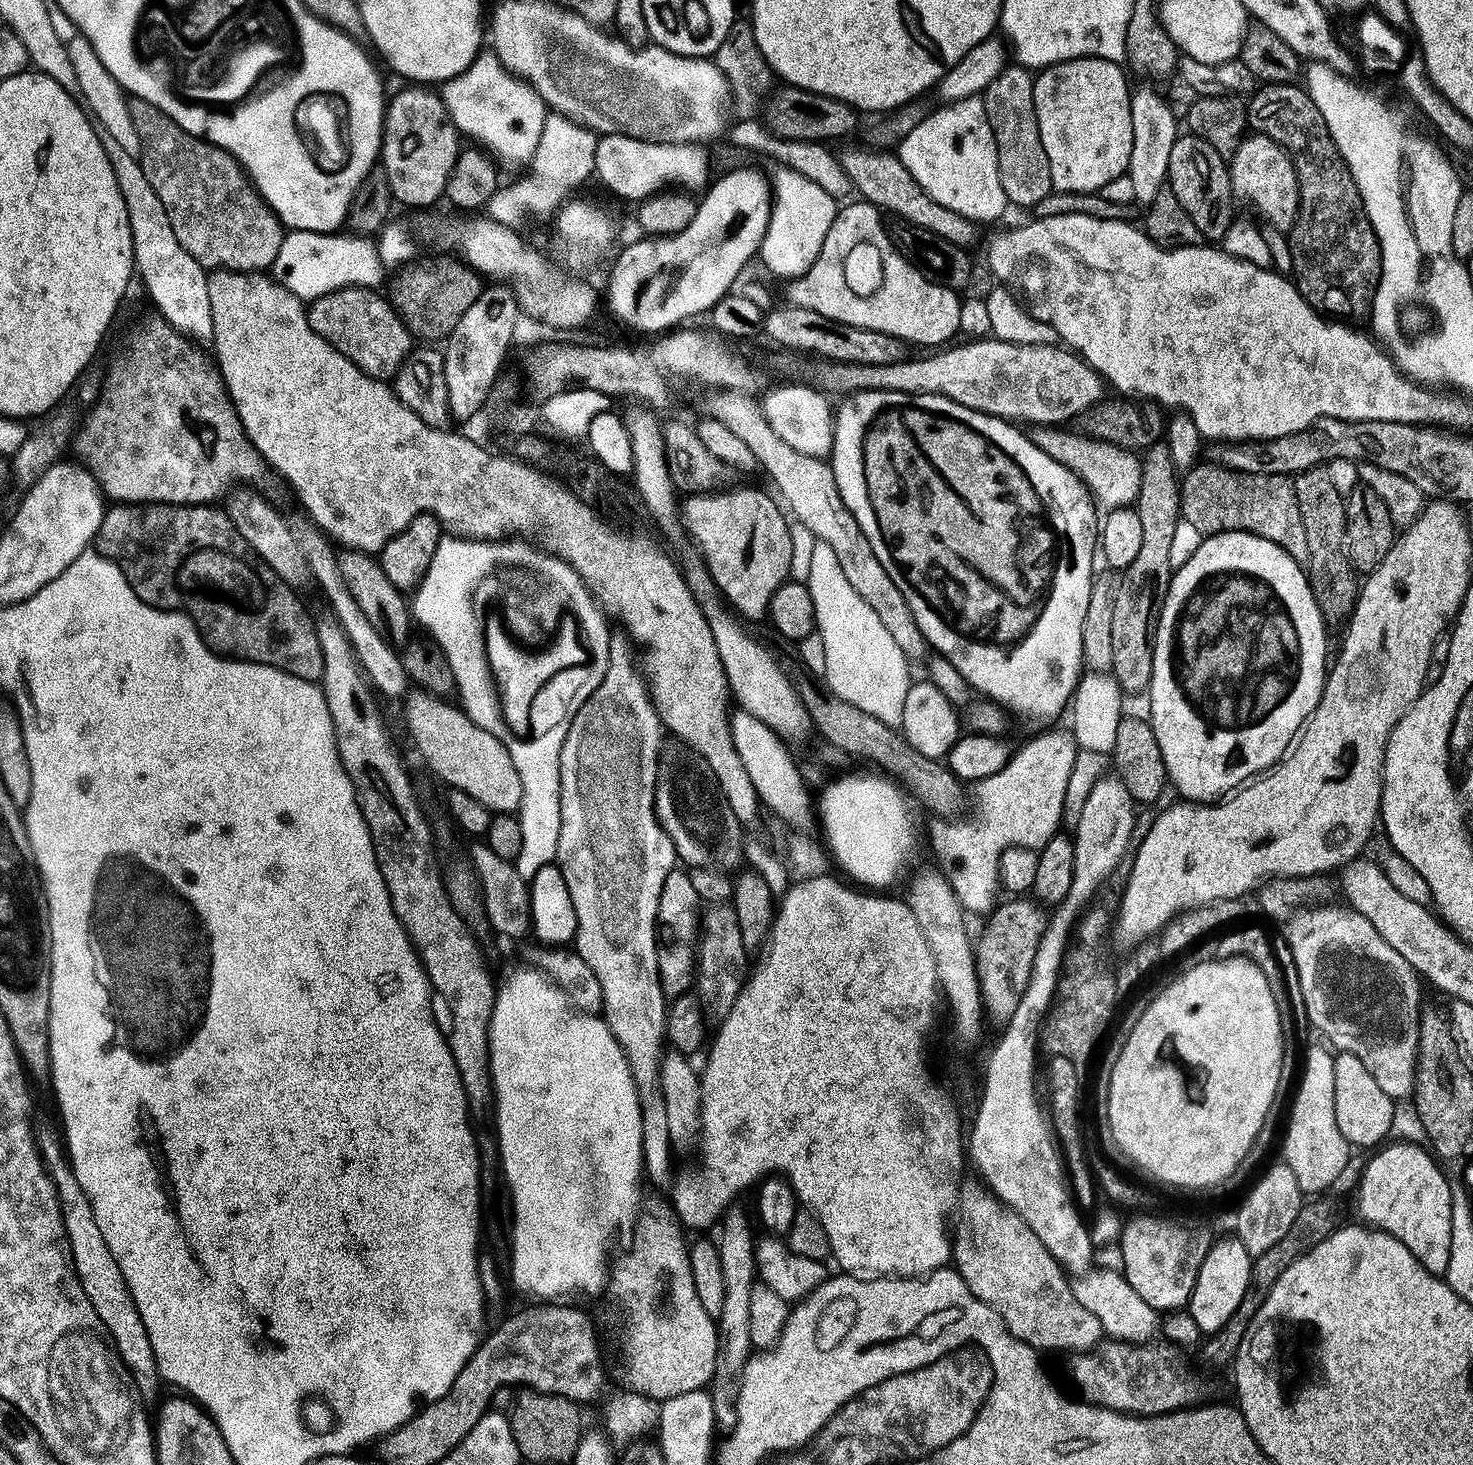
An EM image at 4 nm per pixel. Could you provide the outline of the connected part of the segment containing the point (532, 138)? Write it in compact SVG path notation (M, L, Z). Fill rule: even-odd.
M490 50L481 51L462 74L441 85L440 95L447 108L448 116L458 132L486 143L485 147L492 151L501 163L504 161L512 166L531 163L542 135L548 107L541 95L530 87L527 81L514 76L504 67L496 53Z

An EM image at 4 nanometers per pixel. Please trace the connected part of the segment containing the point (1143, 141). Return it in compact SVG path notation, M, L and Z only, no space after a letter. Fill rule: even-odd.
M1152 88L1135 89L1130 102L1130 126L1132 127L1132 145L1130 146L1130 162L1126 173L1126 184L1132 187L1131 199L1141 206L1154 202L1158 190L1165 187L1170 166L1170 150L1178 137L1176 116L1172 108Z

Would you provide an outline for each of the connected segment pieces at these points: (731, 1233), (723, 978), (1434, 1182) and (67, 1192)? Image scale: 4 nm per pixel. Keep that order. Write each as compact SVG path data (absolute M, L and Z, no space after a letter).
M726 1210L720 1220L720 1240L717 1239L719 1257L722 1259L722 1278L725 1283L725 1301L722 1312L716 1317L716 1337L719 1340L715 1372L712 1375L710 1393L713 1400L715 1425L730 1430L736 1424L736 1400L740 1389L740 1378L745 1362L752 1355L750 1338L750 1296L756 1283L755 1237L749 1229L748 1216L742 1210Z
M709 903L702 912L702 931L698 936L694 977L695 995L707 1015L709 1012L710 1015L716 1016L715 1018L723 1018L734 1006L741 988L746 984L746 973L750 968L747 955L749 956L749 953L742 942L738 918L731 903Z
M1388 1142L1363 1165L1360 1181L1354 1189L1356 1212L1365 1225L1389 1232L1426 1270L1443 1277L1450 1266L1450 1238L1452 1237L1452 1184L1439 1168L1437 1157L1427 1147L1416 1142Z
M37 1127L34 1135L36 1148L40 1152L45 1168L48 1169L48 1177L52 1179L56 1191L62 1226L72 1251L72 1265L76 1268L82 1290L86 1298L90 1298L90 1306L94 1306L94 1314L102 1318L102 1326L106 1326L108 1336L116 1347L116 1353L131 1372L136 1389L145 1401L151 1402L156 1396L156 1384L158 1385L156 1359L154 1350L150 1346L150 1338L146 1334L146 1326L142 1326L142 1318L126 1286L126 1278L114 1254L110 1254L110 1246L106 1246L106 1238L102 1238L102 1230L98 1230L98 1222L94 1222L94 1210L90 1206L90 1198L86 1198L86 1190L82 1190L74 1174L61 1133L57 1129L55 1132L52 1128Z

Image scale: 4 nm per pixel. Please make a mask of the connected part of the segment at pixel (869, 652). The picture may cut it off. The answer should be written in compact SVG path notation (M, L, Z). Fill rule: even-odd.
M816 540L814 544L806 583L811 598L814 599L816 629L822 634L822 642L825 643L826 674L822 678L823 683L838 698L845 699L853 706L858 706L874 718L888 725L899 725L902 718L902 706L906 706L906 694L910 683L910 677L908 677L910 661L902 654L902 650L898 650L894 638L890 638L878 614L870 610L870 606L859 597L854 586L847 581L842 572L842 566L838 563L837 554L826 542Z

